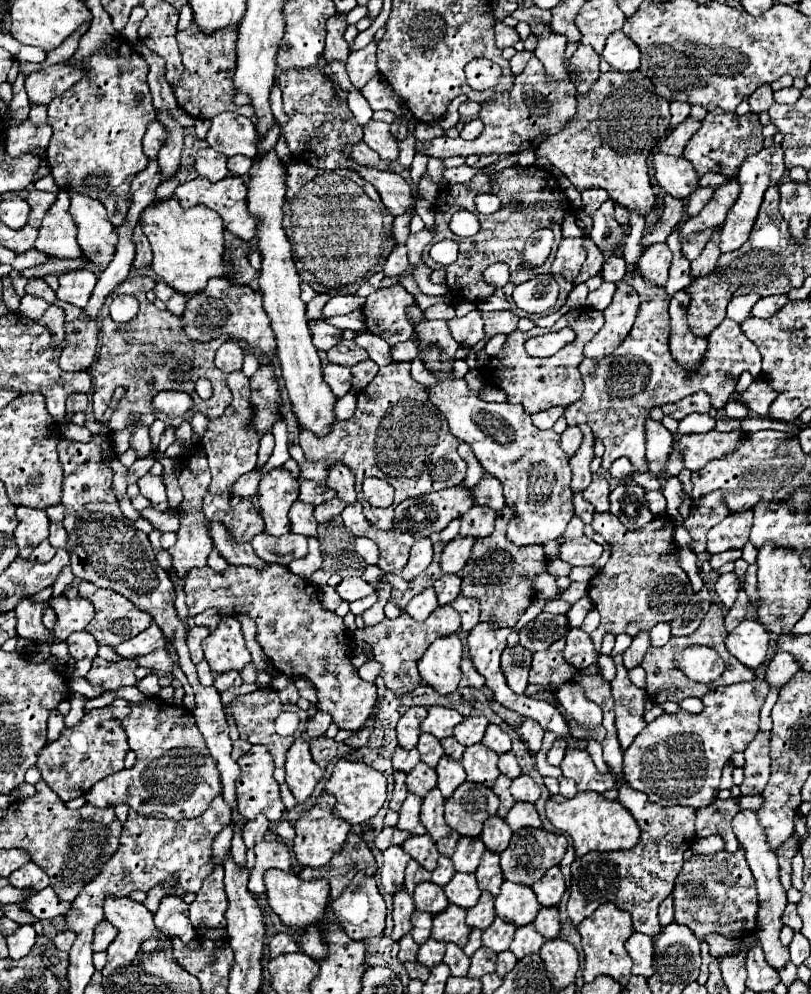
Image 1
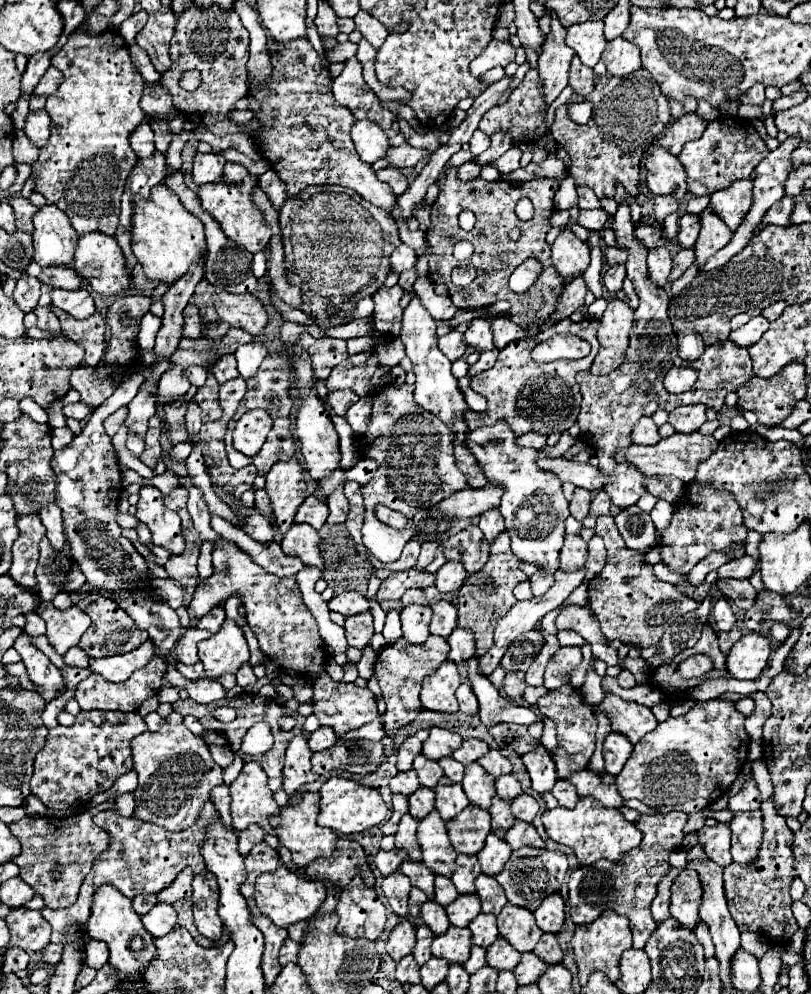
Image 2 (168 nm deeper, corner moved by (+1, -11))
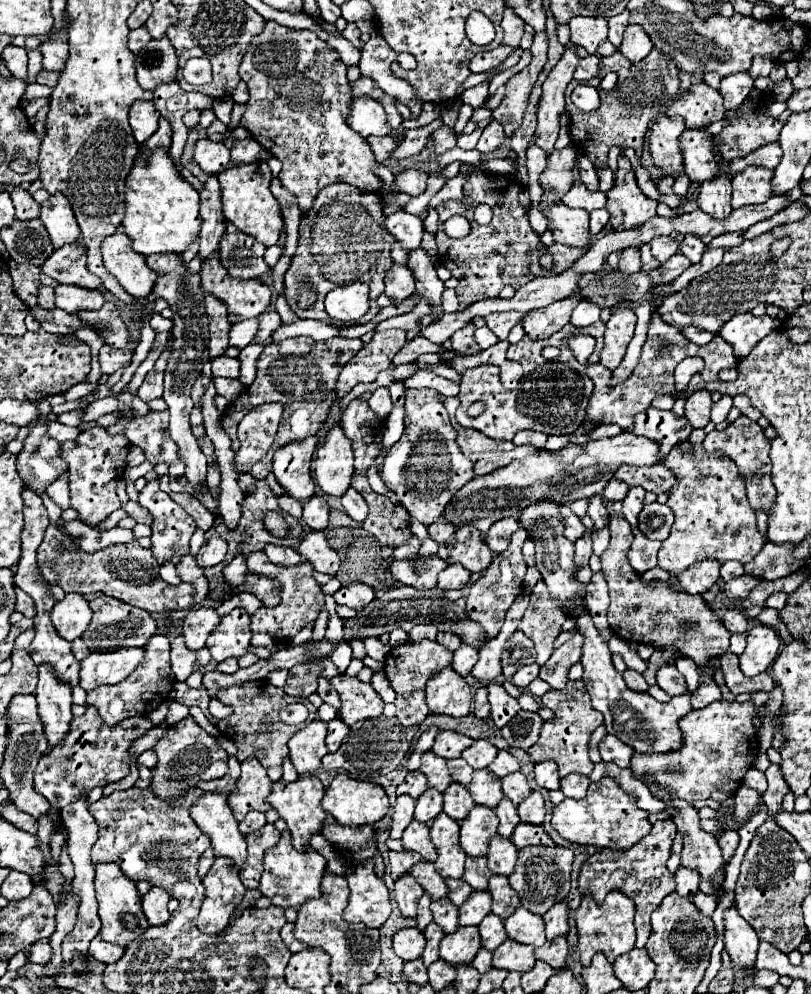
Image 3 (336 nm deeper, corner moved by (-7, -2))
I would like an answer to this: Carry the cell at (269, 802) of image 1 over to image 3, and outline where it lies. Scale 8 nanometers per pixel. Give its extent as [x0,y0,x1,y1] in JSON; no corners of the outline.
[228,757,272,821]

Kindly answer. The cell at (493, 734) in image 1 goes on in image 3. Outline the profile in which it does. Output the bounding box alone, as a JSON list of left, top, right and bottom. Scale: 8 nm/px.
[488,751,520,777]

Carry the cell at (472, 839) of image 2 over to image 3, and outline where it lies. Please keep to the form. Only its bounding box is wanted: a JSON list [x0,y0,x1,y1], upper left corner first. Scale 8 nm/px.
[460,805,498,857]

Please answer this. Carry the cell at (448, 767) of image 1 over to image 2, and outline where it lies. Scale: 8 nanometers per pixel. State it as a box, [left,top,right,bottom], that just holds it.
[436,776,468,820]

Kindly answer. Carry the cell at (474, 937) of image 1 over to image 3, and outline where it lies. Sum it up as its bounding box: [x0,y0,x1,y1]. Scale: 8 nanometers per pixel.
[472,947,492,973]

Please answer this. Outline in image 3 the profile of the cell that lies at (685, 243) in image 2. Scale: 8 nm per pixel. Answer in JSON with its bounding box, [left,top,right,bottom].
[680,235,704,263]

